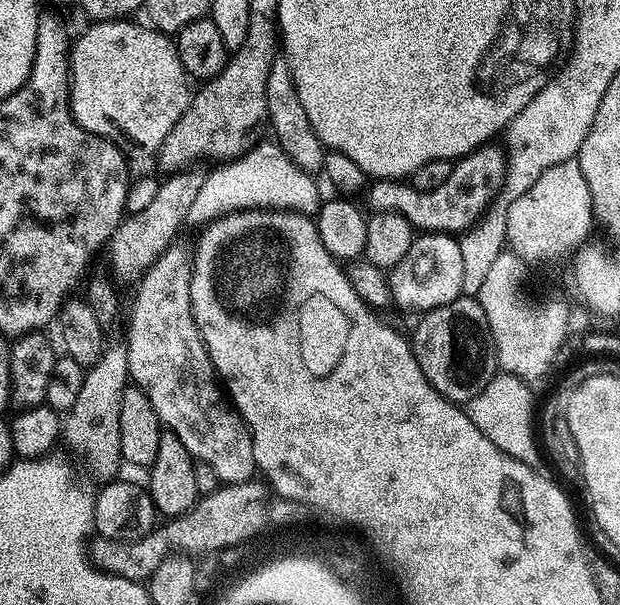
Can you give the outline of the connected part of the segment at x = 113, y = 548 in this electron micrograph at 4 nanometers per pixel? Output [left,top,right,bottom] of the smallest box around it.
[89,480,269,583]

